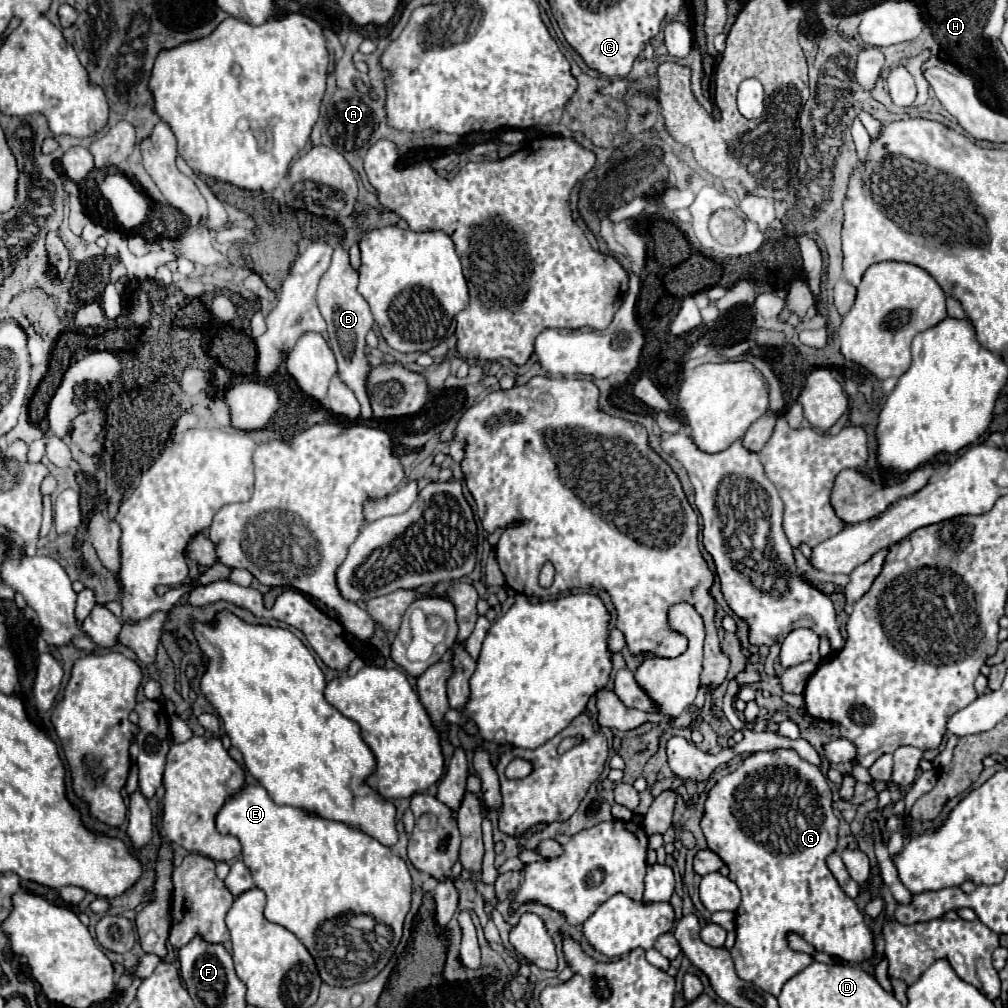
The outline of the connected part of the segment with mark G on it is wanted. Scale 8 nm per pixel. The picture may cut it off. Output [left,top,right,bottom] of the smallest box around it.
[702,750,874,996]

